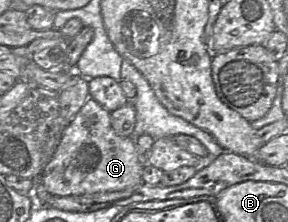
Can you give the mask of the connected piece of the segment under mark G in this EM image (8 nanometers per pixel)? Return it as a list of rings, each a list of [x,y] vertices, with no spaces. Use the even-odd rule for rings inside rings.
[[[89,97],[63,131],[52,158],[40,175],[40,182],[53,196],[116,192],[140,185],[143,169],[135,139],[116,135],[111,126],[110,112]]]

